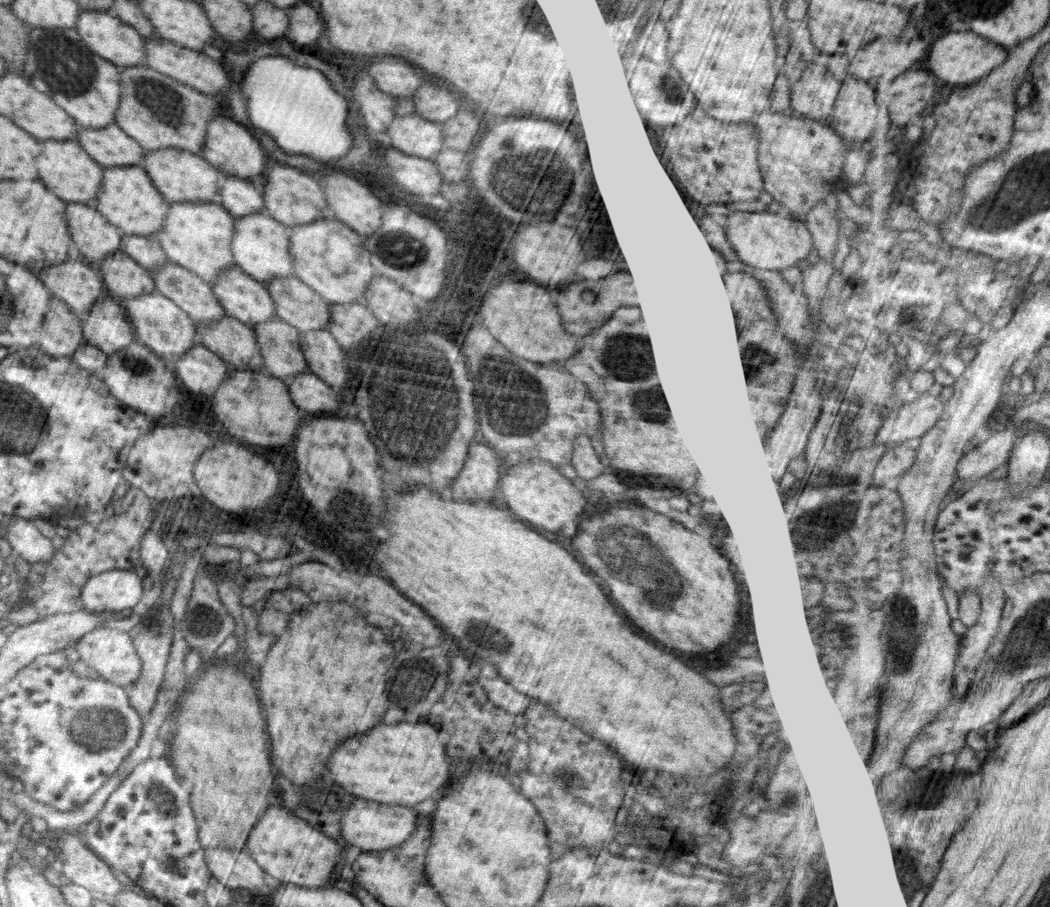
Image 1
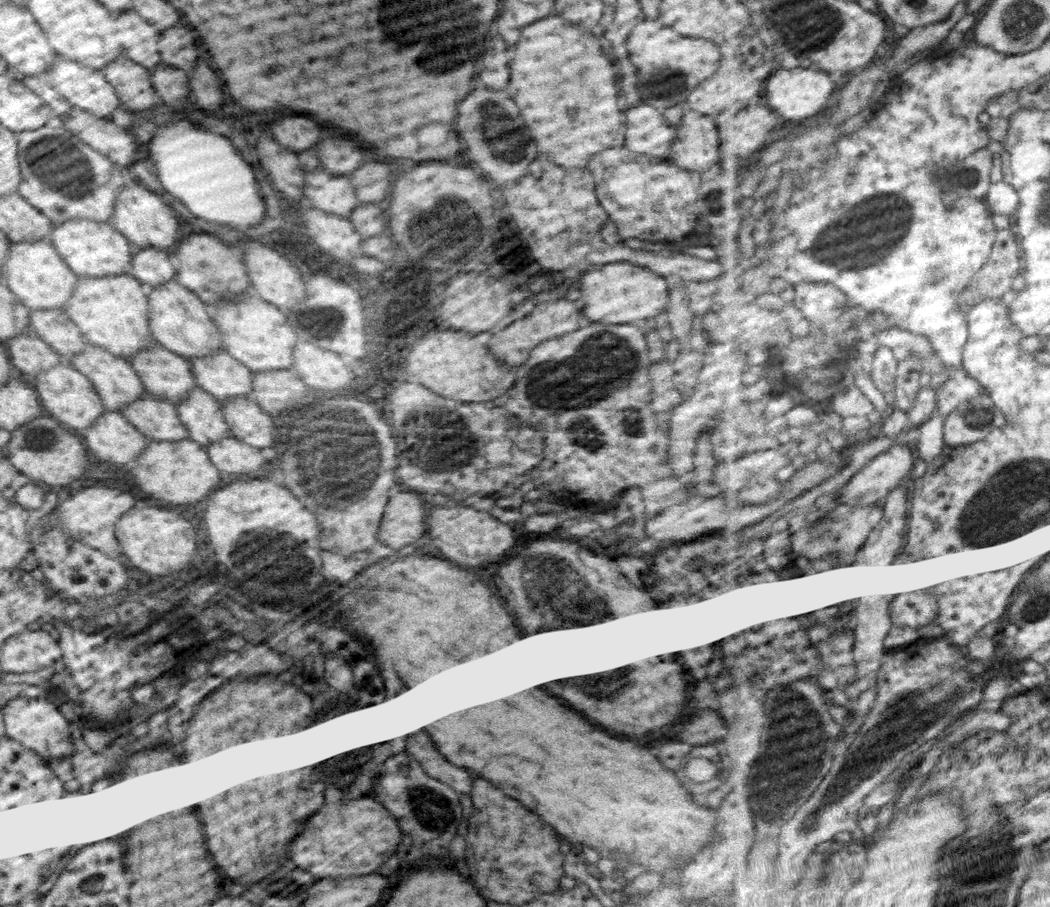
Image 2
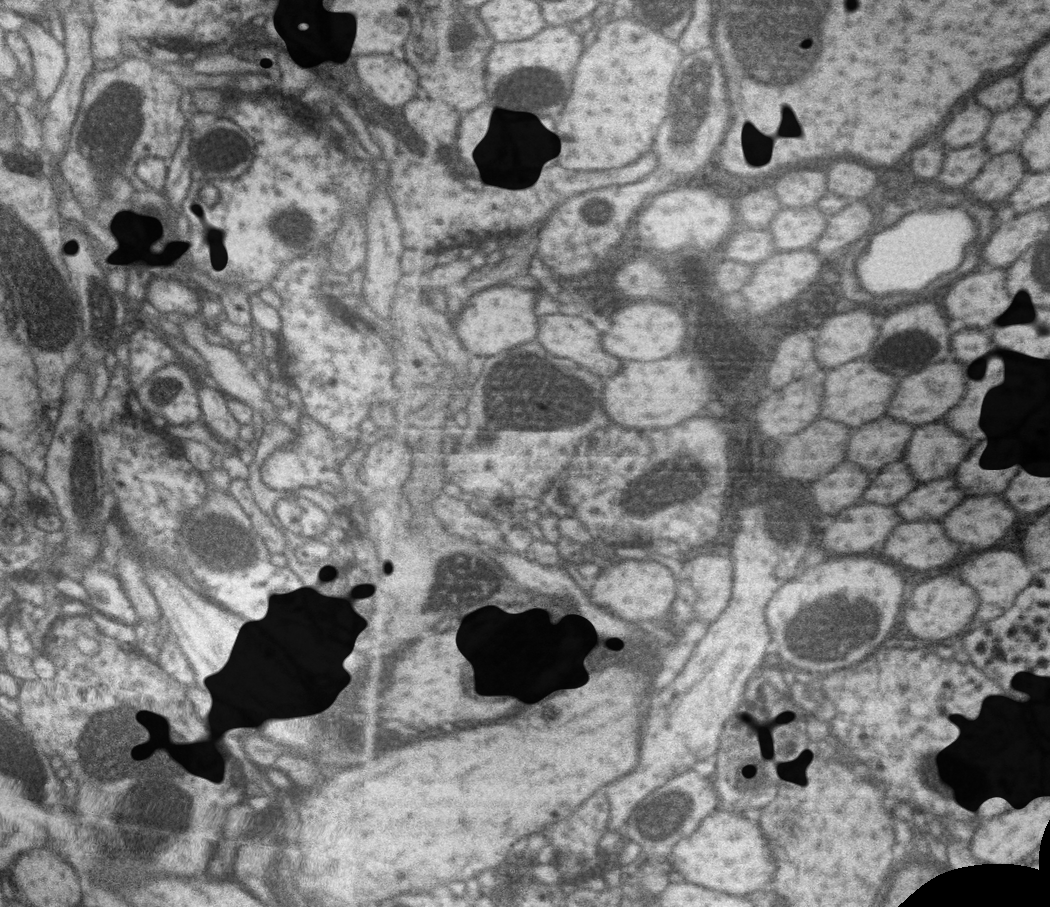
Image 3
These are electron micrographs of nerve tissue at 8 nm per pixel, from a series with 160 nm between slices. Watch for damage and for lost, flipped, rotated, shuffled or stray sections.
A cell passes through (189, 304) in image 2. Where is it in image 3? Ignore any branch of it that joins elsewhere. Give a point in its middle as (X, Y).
(926, 398)

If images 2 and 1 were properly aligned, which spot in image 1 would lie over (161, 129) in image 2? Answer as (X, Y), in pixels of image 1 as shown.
(269, 78)

